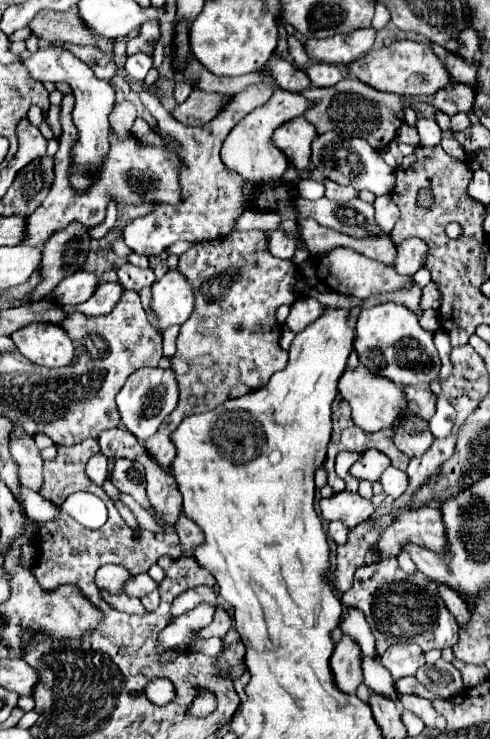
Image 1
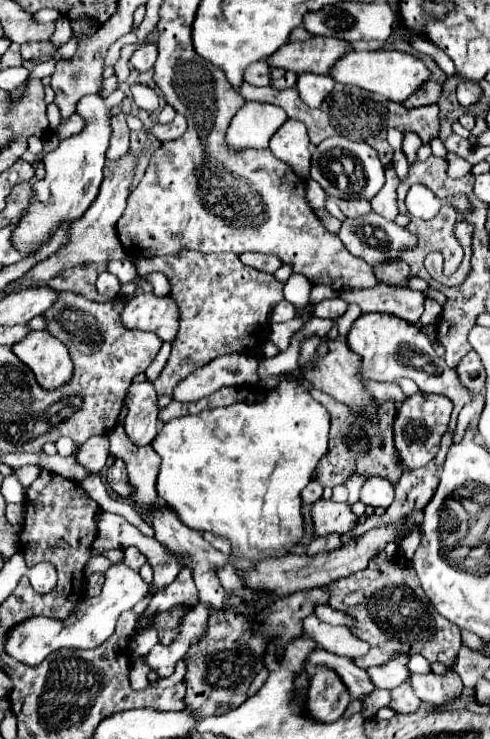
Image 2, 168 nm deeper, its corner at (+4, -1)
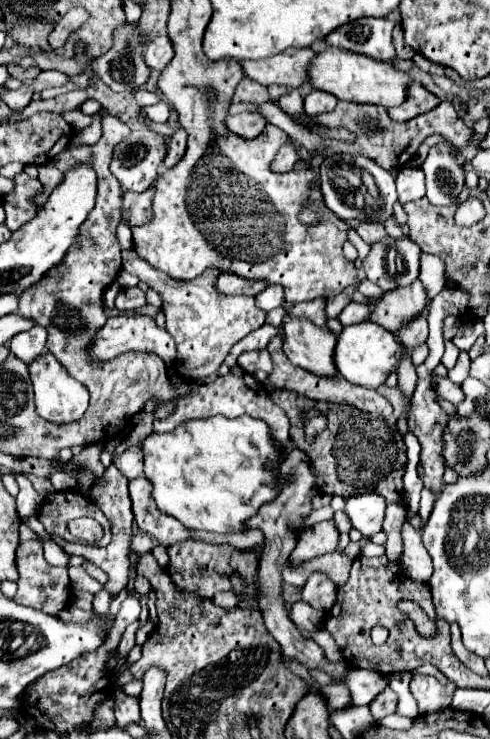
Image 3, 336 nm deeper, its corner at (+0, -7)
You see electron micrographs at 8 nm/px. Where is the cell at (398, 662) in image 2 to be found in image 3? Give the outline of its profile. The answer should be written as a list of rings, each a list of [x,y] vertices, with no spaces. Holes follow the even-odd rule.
[[[348,669],[344,685],[350,691],[350,705],[368,705],[388,685],[388,677],[376,671]]]

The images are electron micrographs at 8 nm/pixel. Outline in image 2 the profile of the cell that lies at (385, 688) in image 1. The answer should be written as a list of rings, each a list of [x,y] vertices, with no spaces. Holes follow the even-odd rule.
[[[310,615],[304,619],[304,633],[316,639],[324,651],[340,657],[348,657],[352,661],[368,653],[368,643],[352,635],[348,627],[334,627],[334,625],[322,623],[316,619],[316,615]]]

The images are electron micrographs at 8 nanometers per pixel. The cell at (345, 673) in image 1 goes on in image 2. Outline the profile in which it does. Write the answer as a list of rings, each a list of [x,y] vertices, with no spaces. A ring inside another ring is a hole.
[[[324,665],[314,667],[306,695],[306,709],[316,721],[332,723],[340,719],[350,699],[348,687],[336,677],[336,673],[332,673],[332,669]]]

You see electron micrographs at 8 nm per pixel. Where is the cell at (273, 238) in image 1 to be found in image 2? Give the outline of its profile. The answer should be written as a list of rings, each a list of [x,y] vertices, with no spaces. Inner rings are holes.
[[[242,253],[240,255],[242,263],[254,267],[254,269],[260,269],[264,273],[274,273],[282,261],[278,257],[272,257],[272,255],[266,255],[266,253]]]

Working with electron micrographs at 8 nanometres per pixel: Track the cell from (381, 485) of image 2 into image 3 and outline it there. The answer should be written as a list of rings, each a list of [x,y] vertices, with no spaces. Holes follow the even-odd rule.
[[[378,493],[356,495],[346,501],[346,515],[350,525],[362,533],[362,537],[372,537],[382,529],[386,501]]]

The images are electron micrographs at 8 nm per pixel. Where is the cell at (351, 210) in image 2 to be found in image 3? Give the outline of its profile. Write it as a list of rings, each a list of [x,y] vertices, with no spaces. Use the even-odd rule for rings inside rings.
[[[360,223],[360,225],[356,227],[356,231],[358,231],[358,235],[360,235],[368,245],[380,243],[382,239],[388,237],[388,233],[384,231],[384,225],[382,225],[382,223]]]

